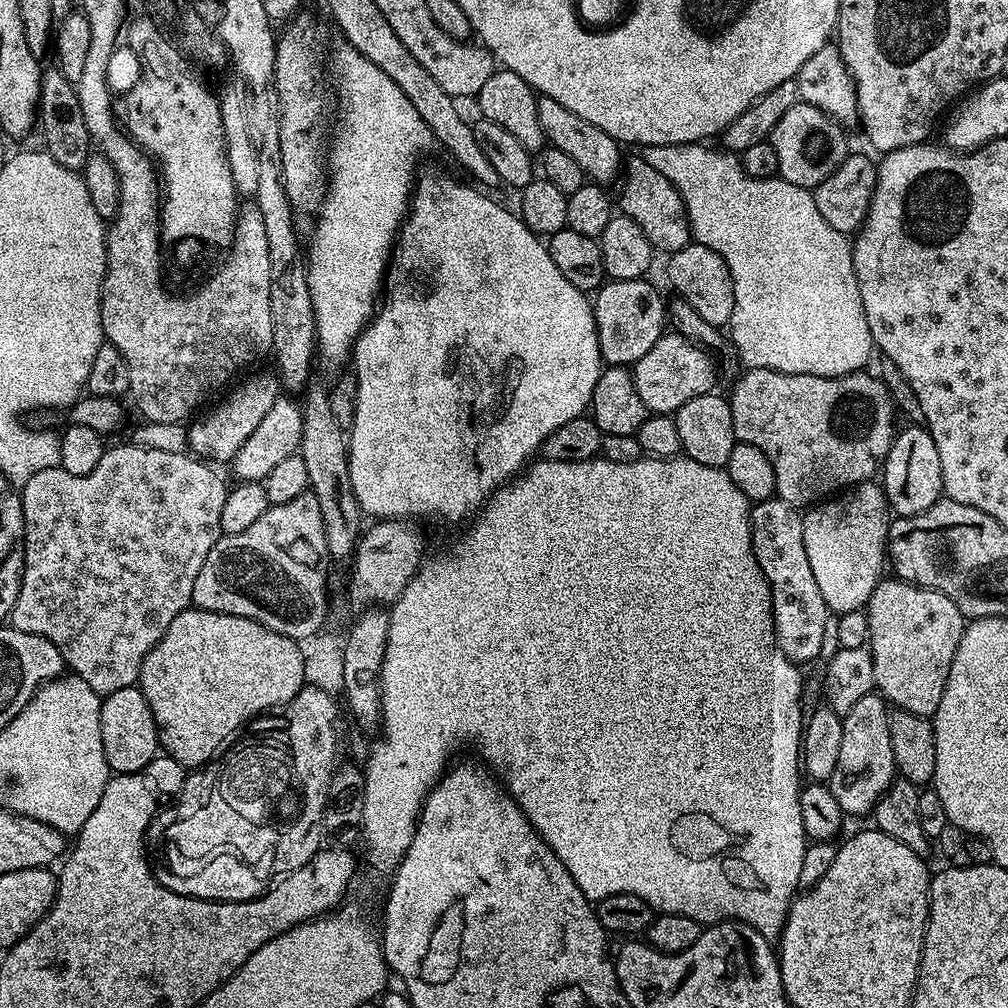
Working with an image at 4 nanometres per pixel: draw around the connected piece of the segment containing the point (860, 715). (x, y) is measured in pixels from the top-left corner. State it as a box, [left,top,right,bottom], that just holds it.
[826,694,897,817]

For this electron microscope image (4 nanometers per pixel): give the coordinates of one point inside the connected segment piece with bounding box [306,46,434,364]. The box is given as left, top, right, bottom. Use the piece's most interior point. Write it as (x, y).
(372, 156)

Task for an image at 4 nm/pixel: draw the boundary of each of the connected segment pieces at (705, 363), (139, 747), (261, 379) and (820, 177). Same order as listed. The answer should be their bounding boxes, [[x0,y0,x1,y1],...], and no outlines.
[[631,330,718,414],[100,687,161,773],[188,372,282,462],[770,102,850,190]]

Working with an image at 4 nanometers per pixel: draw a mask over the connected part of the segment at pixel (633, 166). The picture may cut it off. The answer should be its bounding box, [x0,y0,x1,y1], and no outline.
[618,154,690,254]

